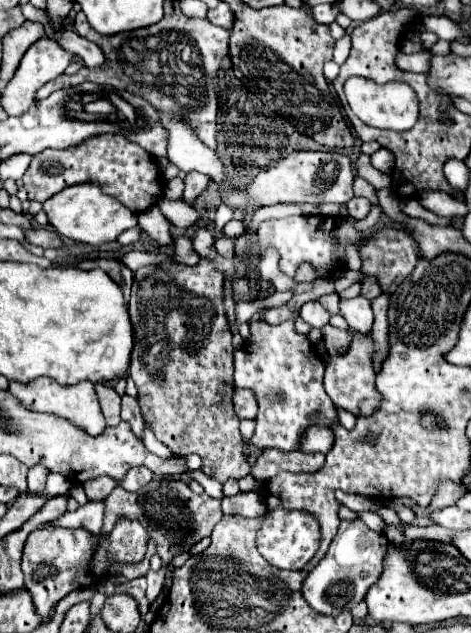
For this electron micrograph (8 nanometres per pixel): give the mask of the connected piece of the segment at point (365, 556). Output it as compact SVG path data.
M362 519L342 521L340 529L330 543L324 559L308 573L304 581L302 593L310 607L324 615L340 615L342 611L350 611L356 603L360 603L370 585L374 585L382 573L382 557L390 547L386 535L372 531Z

